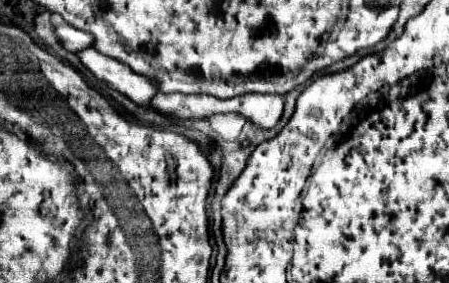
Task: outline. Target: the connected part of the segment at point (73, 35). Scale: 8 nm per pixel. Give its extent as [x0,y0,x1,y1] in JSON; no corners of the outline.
[55,22,95,52]

